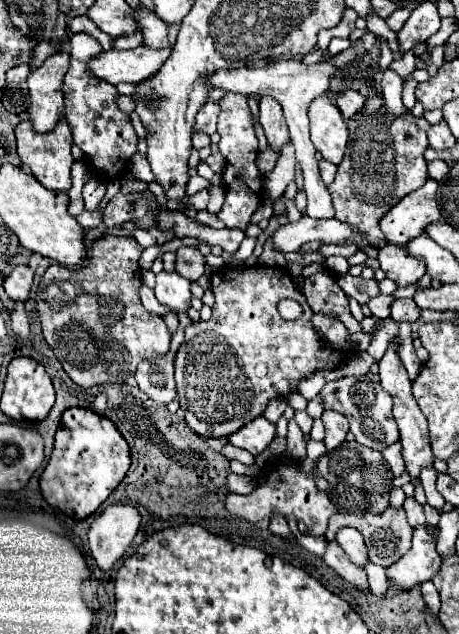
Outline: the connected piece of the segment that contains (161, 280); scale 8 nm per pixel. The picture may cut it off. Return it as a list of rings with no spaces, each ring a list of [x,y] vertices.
[[[161,271],[161,273],[157,273],[155,297],[159,299],[159,303],[167,305],[173,311],[187,311],[191,307],[189,281],[183,279],[175,271],[171,271],[171,273]]]

